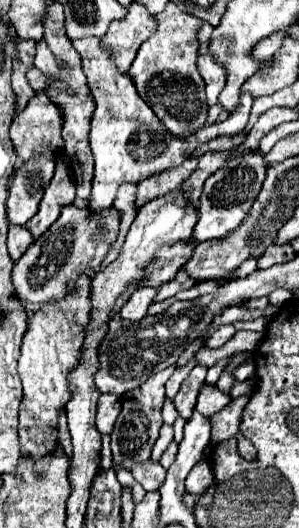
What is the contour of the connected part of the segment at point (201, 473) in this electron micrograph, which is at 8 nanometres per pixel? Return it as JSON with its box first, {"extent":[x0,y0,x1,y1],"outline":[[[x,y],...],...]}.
{"extent":[185,462,213,494],"outline":[[[199,462],[185,480],[189,494],[203,494],[213,484],[213,470],[209,462]]]}

